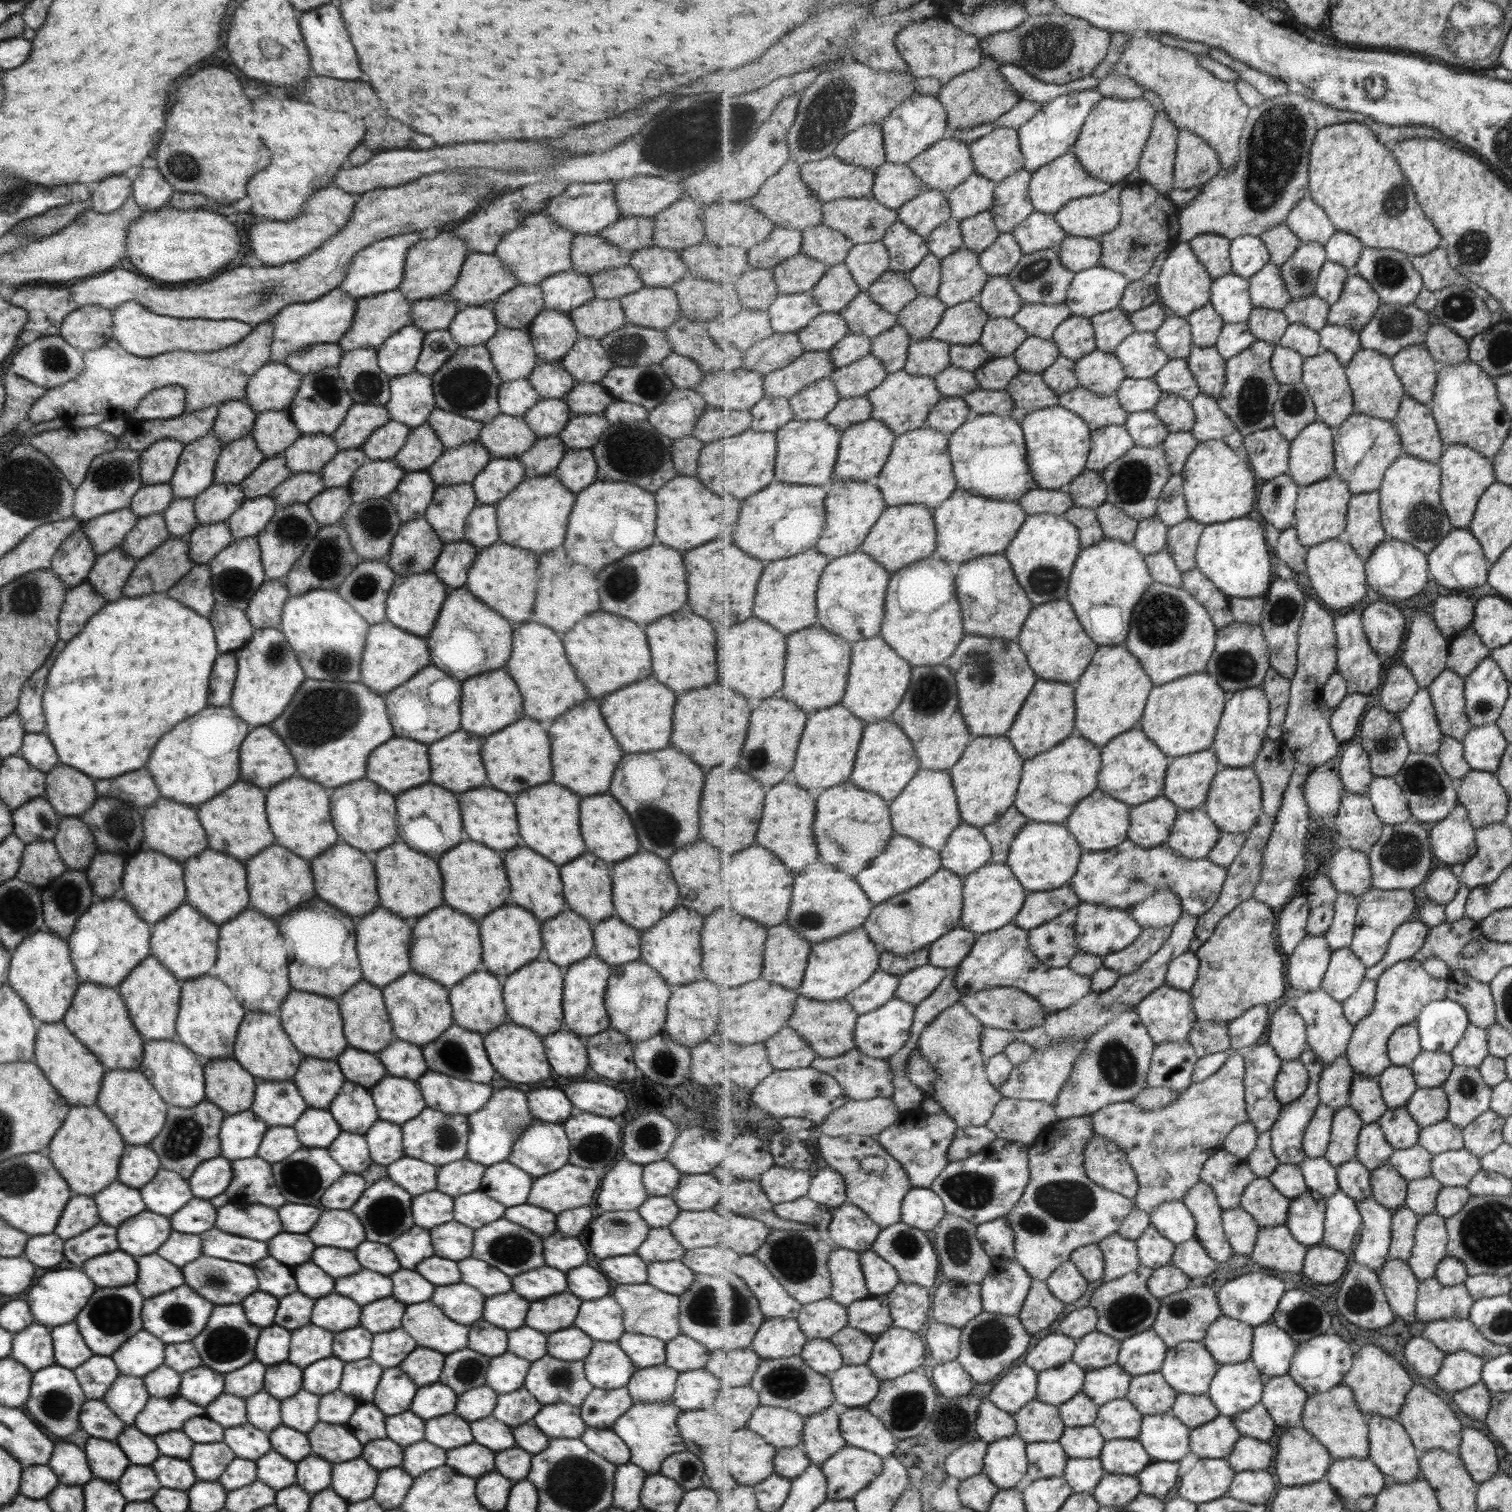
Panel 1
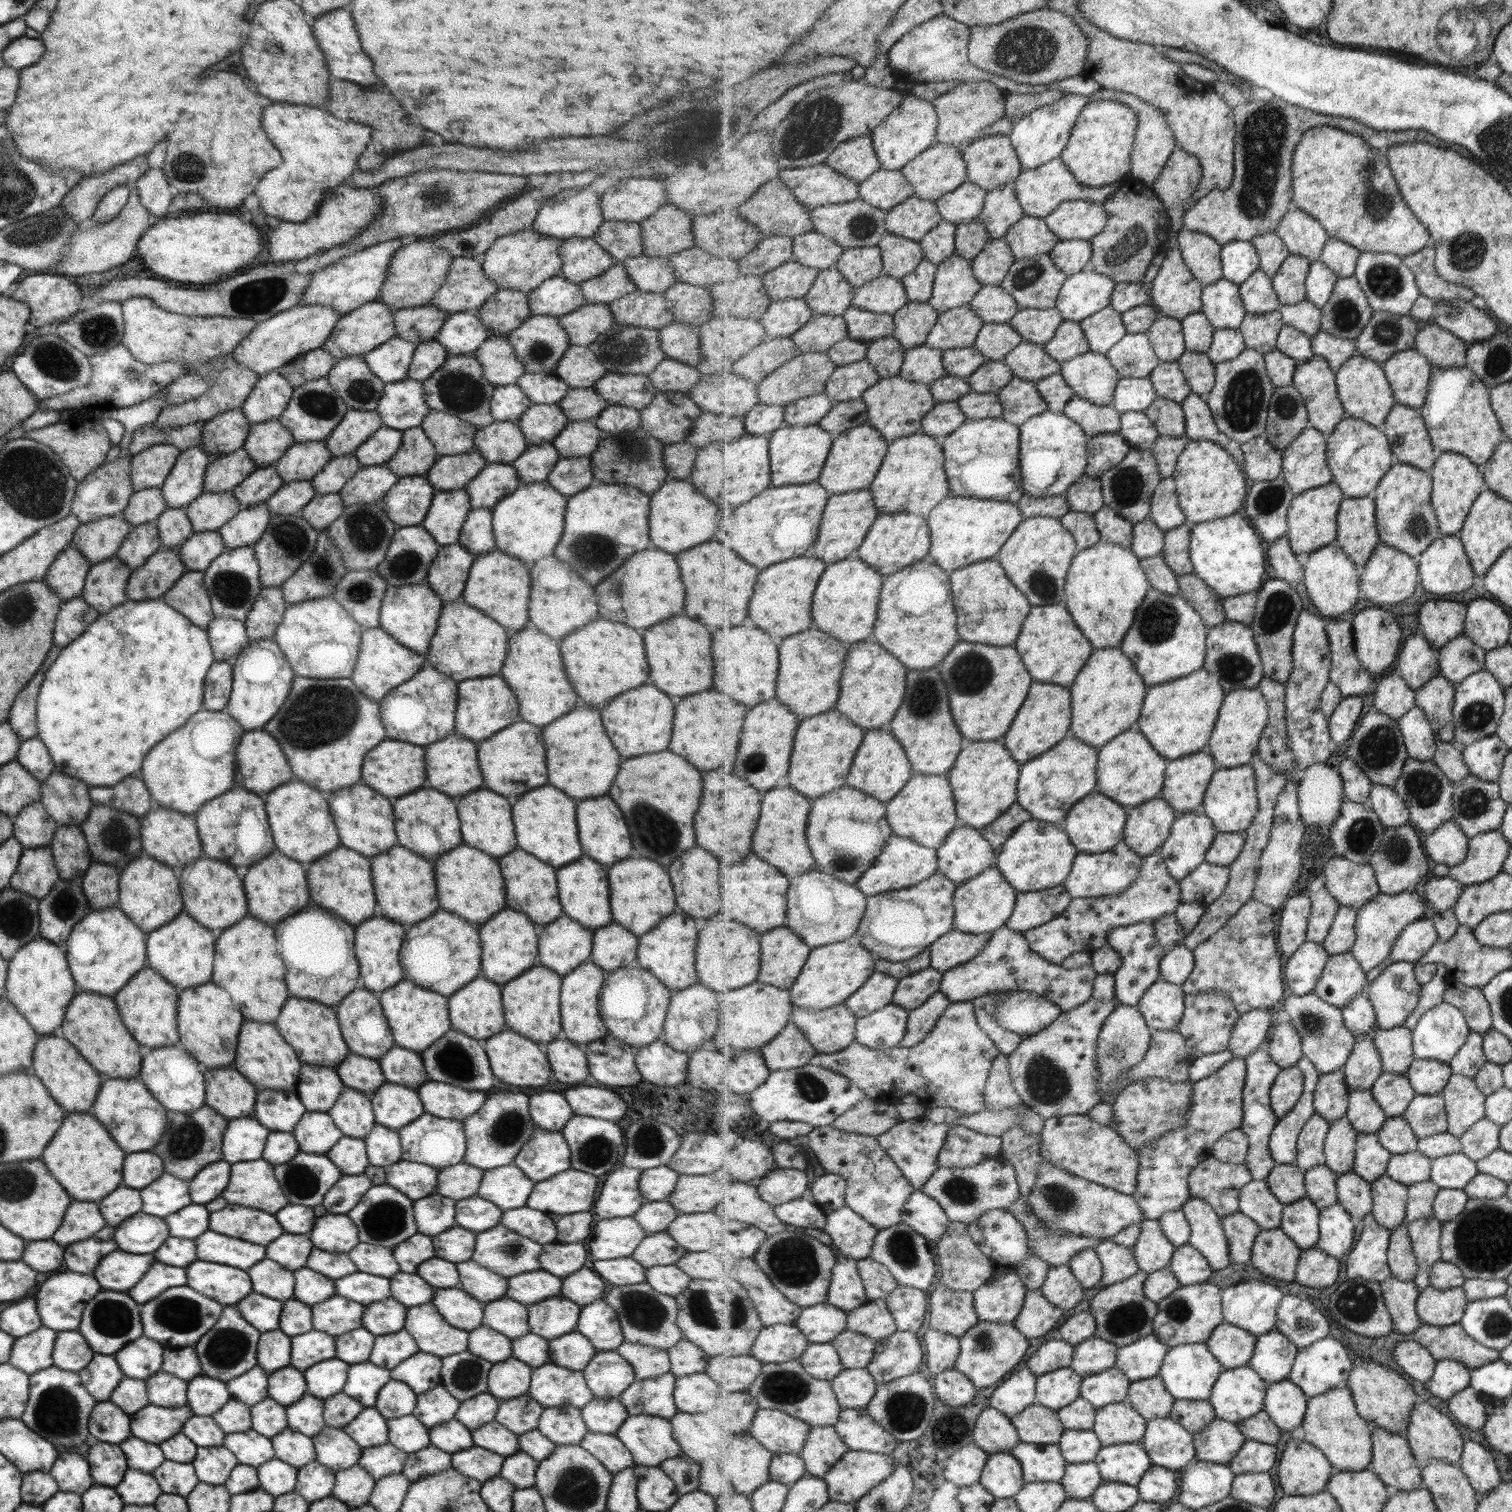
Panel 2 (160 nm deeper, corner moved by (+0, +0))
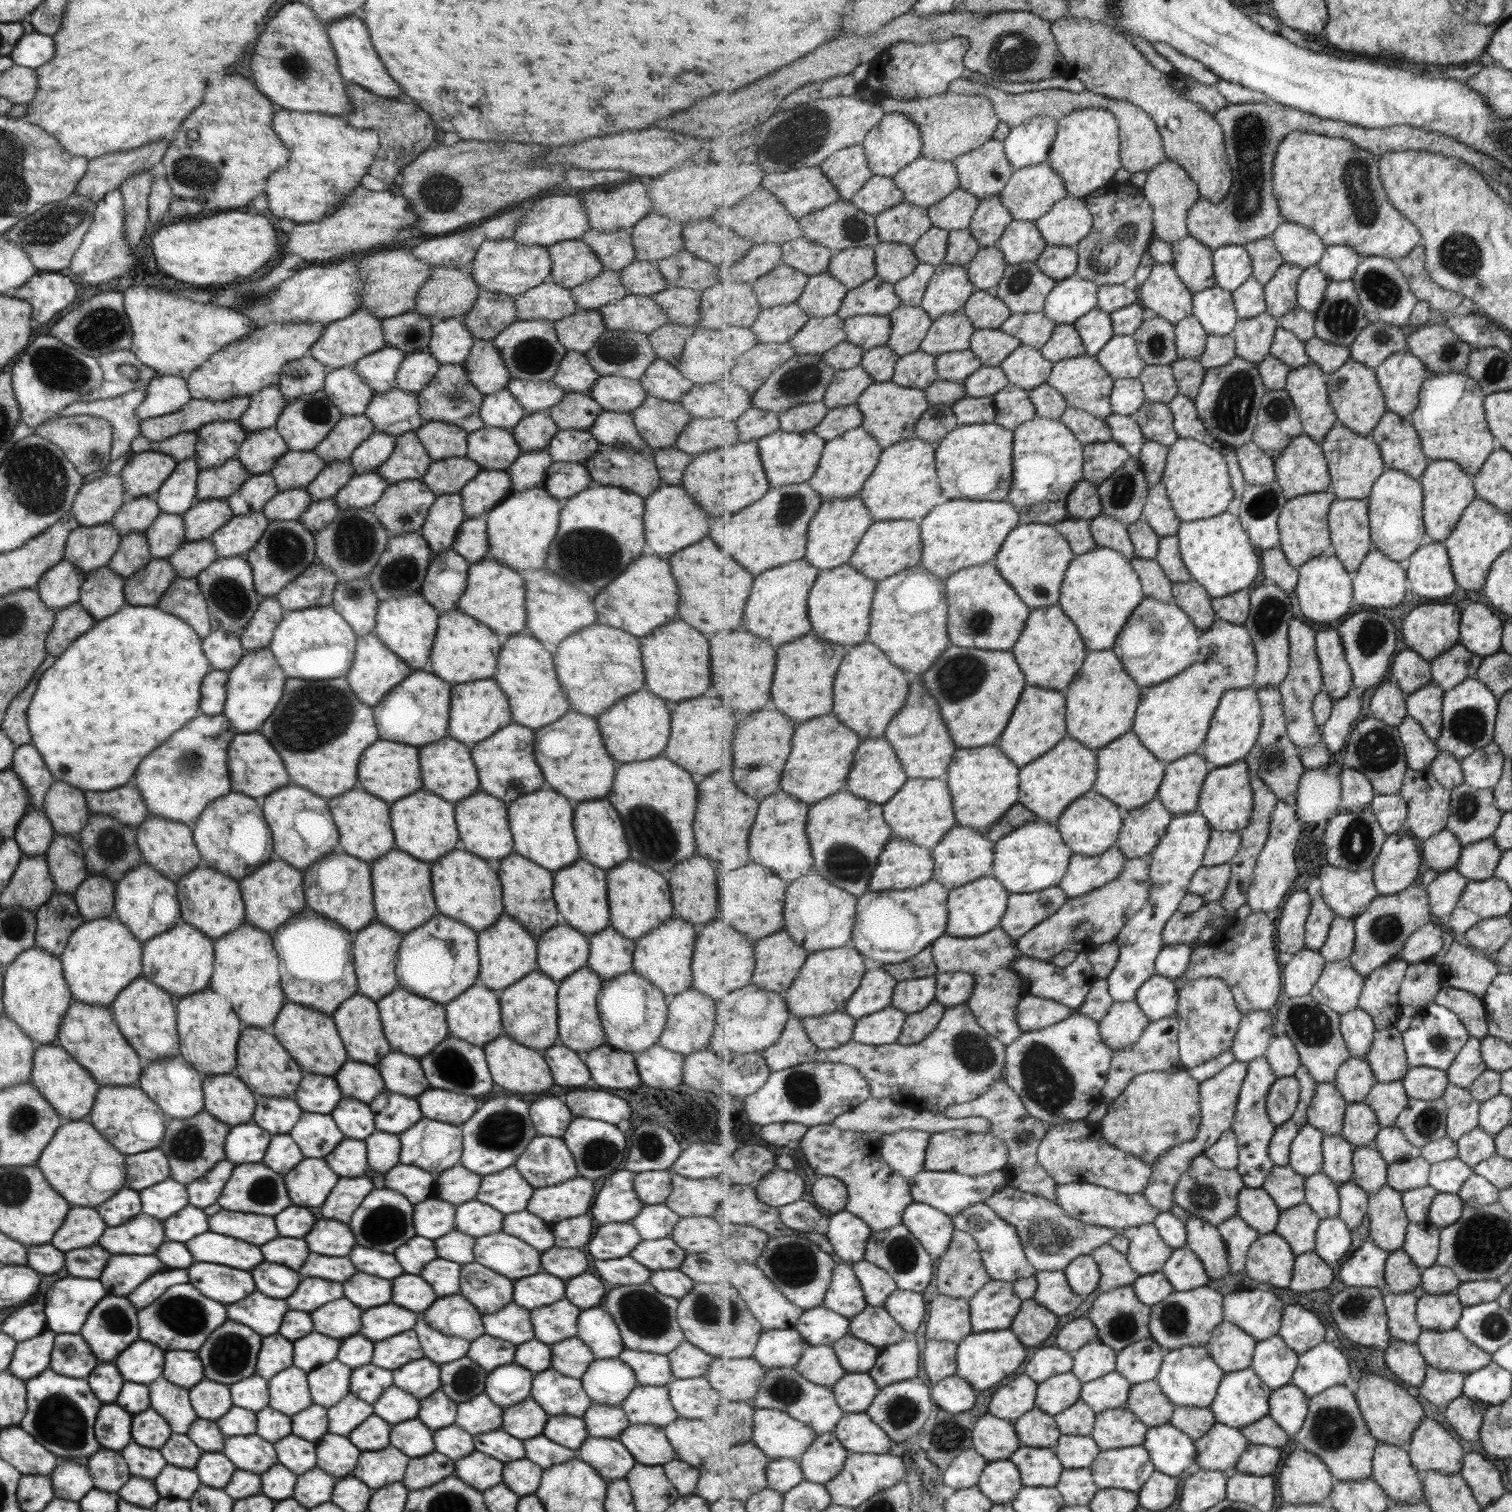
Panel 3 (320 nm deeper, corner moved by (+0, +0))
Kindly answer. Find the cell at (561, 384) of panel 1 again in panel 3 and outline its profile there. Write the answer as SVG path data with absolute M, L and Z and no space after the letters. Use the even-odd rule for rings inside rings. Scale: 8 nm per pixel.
M511 379L505 388L519 403L524 415L548 410L566 394L551 380L531 382Z

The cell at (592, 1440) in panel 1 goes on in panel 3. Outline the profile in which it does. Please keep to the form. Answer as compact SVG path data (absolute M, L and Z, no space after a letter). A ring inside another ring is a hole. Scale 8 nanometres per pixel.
M587 1437L576 1451L576 1458L591 1466L593 1470L605 1481L619 1480L635 1466L635 1459L625 1450L619 1440L610 1438Z

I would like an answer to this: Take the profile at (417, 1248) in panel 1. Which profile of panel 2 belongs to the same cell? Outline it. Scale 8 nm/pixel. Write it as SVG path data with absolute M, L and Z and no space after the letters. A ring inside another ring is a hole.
M416 1232L413 1236L401 1242L401 1244L397 1244L393 1248L392 1255L395 1258L395 1262L399 1264L401 1272L415 1274L417 1266L423 1260L429 1260L434 1257L431 1237Z

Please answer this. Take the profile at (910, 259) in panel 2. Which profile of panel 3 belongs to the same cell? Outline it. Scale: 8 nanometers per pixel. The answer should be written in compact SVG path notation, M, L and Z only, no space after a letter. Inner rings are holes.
M881 241L874 249L877 275L893 284L913 274L921 263L911 245Z

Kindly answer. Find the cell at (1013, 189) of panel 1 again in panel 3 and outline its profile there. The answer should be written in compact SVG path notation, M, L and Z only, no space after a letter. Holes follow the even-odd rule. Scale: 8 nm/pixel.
M994 195L981 199L978 209L975 211L972 223L970 224L970 230L982 247L995 247L1005 233L1005 230L1007 230L1013 221L1013 215L1003 204L1000 195Z

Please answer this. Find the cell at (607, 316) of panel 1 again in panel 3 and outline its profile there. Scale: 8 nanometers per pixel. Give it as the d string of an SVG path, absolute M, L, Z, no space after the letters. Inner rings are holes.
M577 310L553 323L558 343L567 351L579 353L587 352L606 330L595 310Z

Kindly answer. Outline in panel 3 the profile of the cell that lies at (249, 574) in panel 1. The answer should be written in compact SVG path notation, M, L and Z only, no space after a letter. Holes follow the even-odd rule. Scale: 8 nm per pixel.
M244 556L231 558L216 558L207 568L204 568L194 577L201 596L205 598L210 630L222 630L239 637L253 613L259 607L259 596L253 589L253 580L250 566Z

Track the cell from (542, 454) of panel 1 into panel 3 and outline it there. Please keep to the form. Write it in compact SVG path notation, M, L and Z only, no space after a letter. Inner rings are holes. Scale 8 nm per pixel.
M547 449L520 453L505 470L510 480L510 489L519 492L541 485L551 463Z

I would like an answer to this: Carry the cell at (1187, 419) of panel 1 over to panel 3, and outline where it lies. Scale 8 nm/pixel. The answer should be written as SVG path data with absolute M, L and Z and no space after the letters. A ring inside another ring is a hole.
M1146 400L1132 417L1139 423L1147 441L1171 446L1180 439L1175 430L1174 414L1166 402Z

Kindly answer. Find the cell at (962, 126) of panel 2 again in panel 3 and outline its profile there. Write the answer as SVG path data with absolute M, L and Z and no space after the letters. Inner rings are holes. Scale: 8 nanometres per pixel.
M948 93L927 99L880 99L887 114L903 113L923 131L923 155L937 161L955 161L962 154L981 148L993 138L997 124L1001 122L991 99L982 95Z

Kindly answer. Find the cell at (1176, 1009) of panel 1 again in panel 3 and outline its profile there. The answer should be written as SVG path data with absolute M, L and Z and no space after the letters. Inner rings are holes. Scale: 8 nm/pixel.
M1155 974L1139 988L1136 1001L1150 1022L1155 1022L1177 1012L1179 999L1180 988L1176 979Z

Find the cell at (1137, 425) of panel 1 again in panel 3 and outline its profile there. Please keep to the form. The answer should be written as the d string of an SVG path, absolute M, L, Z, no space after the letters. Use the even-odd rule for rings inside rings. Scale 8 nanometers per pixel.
M1110 414L1105 418L1113 431L1113 441L1118 442L1130 452L1132 458L1139 458L1146 438L1139 423L1132 417L1123 414Z

